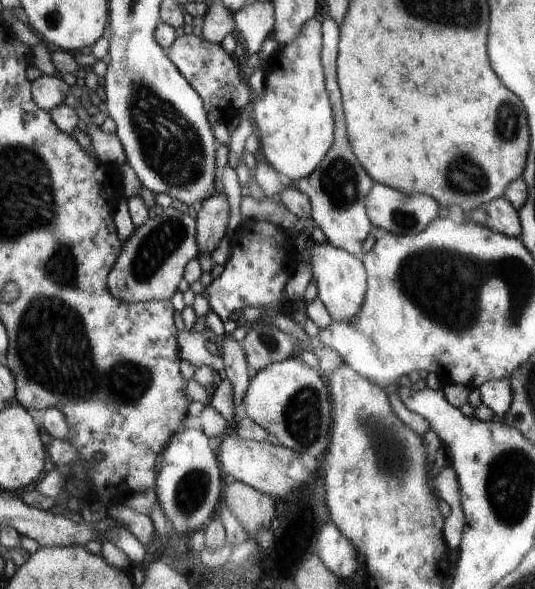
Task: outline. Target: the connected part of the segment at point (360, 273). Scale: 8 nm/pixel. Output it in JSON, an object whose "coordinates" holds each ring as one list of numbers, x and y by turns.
{"coordinates":[[314,242,314,248,309,252,309,262,313,272,313,280,318,286,318,297,323,302,327,312,335,322,351,322,362,311,363,301,365,300,366,290,368,287,368,276,361,259,354,257,352,254,334,247,329,242,318,246]]}

